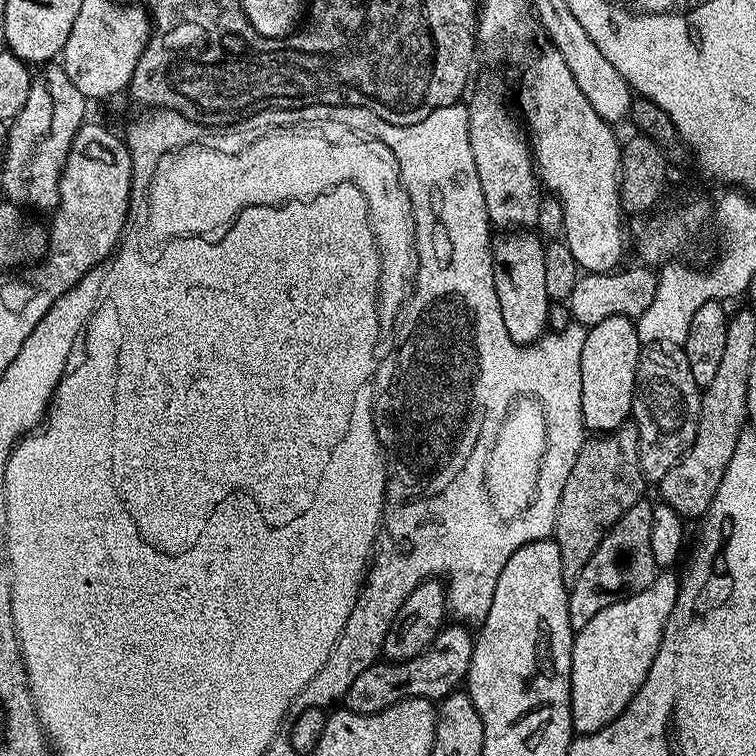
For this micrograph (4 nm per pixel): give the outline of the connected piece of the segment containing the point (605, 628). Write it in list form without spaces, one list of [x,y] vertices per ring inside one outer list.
[[[672,574],[657,575],[656,580],[638,594],[625,600],[614,602],[614,606],[606,606],[586,626],[575,633],[572,642],[572,730],[576,734],[597,732],[606,727],[614,718],[618,718],[626,710],[626,706],[638,694],[638,690],[646,682],[650,674],[650,666],[654,666],[654,653],[662,642],[662,626],[670,618],[676,601],[677,577]]]

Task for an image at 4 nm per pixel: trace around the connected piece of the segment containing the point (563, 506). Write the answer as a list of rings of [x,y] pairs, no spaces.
[[[625,422],[612,432],[585,439],[570,476],[561,489],[554,529],[564,571],[569,577],[580,575],[618,518],[622,518],[624,511],[645,495],[644,487],[646,481],[640,469],[640,446],[631,423]]]

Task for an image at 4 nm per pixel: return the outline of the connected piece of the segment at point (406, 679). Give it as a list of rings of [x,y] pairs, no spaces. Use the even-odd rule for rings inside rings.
[[[450,626],[441,631],[431,646],[413,660],[377,662],[362,670],[362,674],[354,678],[350,690],[346,690],[342,701],[343,707],[347,711],[369,716],[394,706],[399,700],[426,698],[436,702],[443,697],[451,696],[465,683],[468,667],[472,661],[473,633],[463,627],[460,628]]]

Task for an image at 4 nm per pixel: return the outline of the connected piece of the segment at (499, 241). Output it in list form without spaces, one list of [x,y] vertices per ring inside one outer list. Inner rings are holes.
[[[512,230],[516,232],[508,232],[505,236],[497,235],[492,241],[492,269],[494,270],[494,290],[498,294],[498,306],[502,310],[502,320],[506,322],[506,328],[511,333],[513,340],[517,342],[530,342],[545,333],[548,325],[548,309],[550,301],[548,299],[548,291],[546,290],[546,258],[544,257],[544,250],[546,247],[545,241],[540,241],[541,237],[532,230]]]

